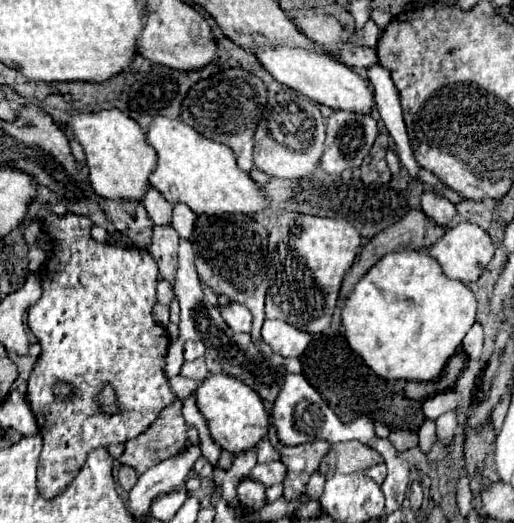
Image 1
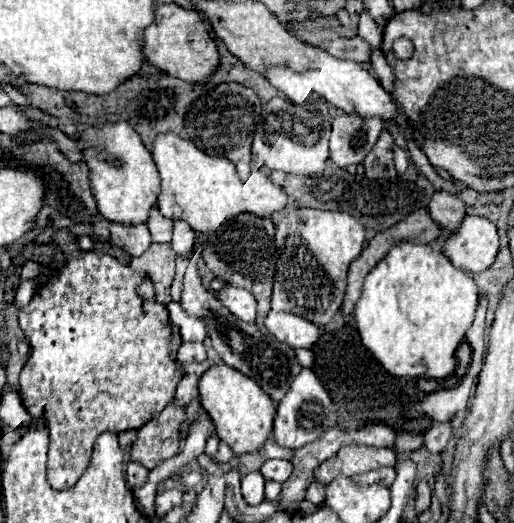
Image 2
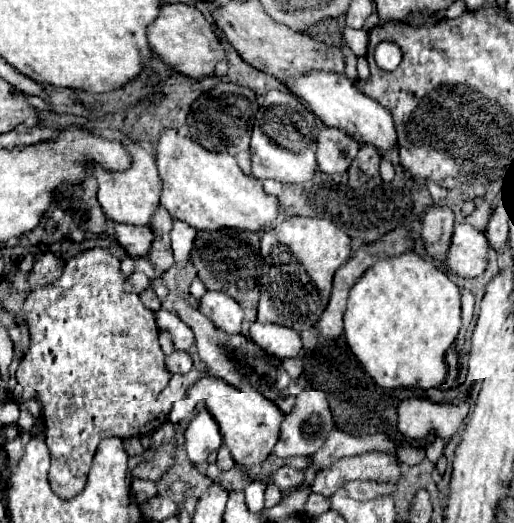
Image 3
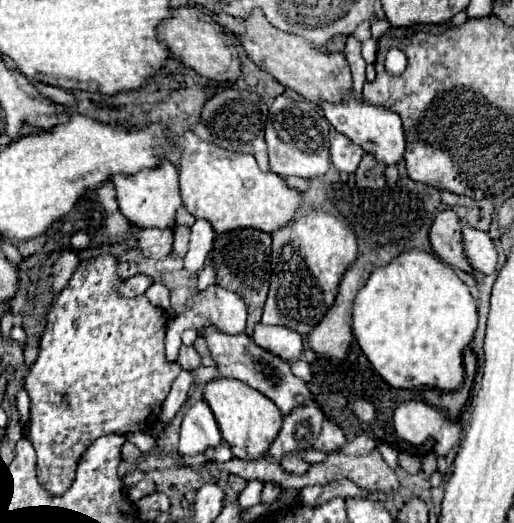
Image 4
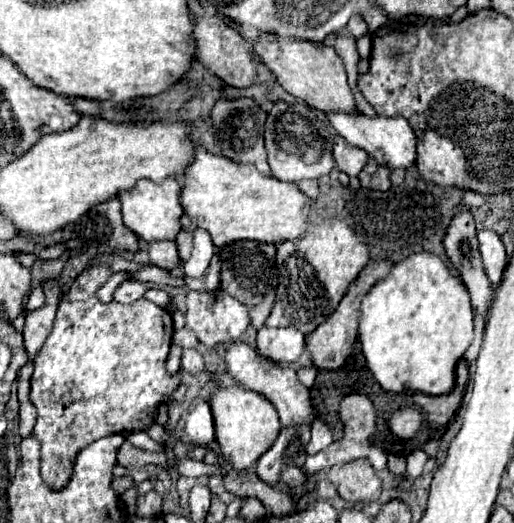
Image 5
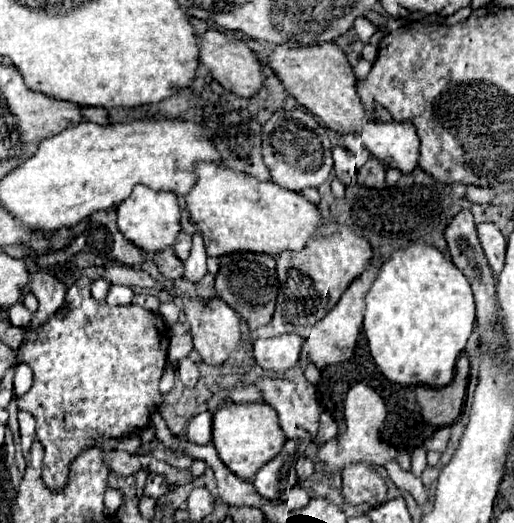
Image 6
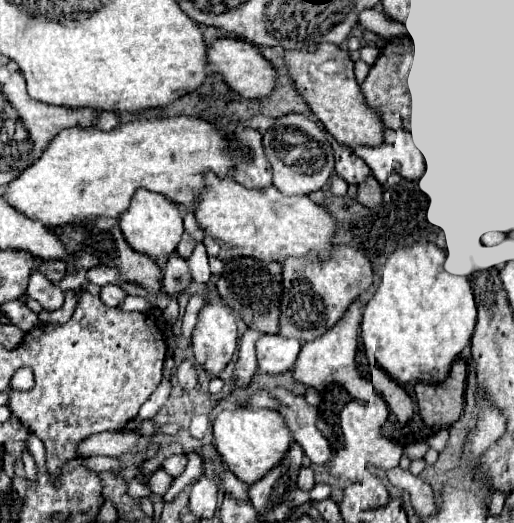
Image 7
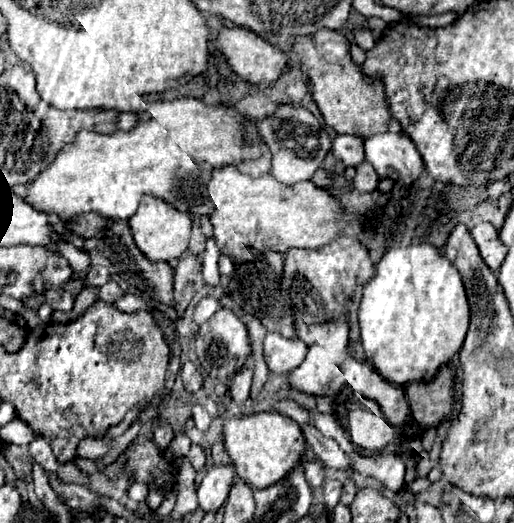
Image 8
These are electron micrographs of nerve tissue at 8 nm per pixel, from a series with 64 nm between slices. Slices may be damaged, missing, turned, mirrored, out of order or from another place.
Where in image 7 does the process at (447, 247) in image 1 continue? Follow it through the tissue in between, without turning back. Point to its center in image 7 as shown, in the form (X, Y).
(492, 237)

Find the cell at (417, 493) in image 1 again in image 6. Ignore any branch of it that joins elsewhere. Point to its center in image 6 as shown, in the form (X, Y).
(393, 518)

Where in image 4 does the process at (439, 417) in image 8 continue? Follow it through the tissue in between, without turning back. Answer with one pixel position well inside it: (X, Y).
(453, 402)

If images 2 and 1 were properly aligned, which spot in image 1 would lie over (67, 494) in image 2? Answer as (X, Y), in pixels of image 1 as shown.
(56, 506)

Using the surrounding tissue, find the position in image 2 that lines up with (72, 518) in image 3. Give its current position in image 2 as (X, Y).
(69, 511)

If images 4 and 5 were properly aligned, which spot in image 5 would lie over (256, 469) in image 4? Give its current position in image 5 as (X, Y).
(246, 475)

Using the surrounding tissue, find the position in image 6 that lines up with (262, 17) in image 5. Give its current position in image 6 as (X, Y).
(262, 22)

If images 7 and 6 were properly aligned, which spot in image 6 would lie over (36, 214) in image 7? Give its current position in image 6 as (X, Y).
(36, 213)

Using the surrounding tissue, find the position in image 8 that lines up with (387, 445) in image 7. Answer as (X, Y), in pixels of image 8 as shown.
(392, 461)

